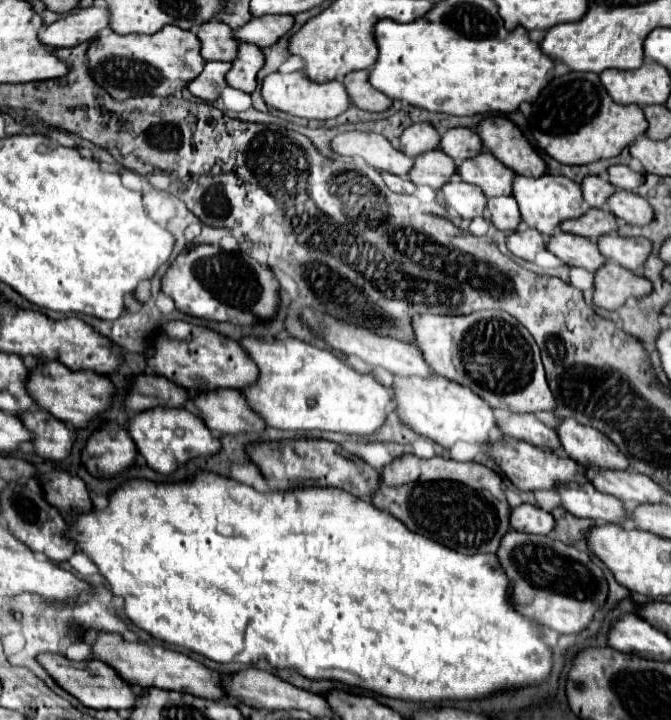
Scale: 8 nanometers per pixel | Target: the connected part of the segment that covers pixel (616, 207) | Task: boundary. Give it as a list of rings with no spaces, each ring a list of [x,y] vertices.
[[[617,190],[609,200],[607,208],[621,220],[633,226],[645,226],[649,220],[653,220],[653,208],[649,208],[649,202],[637,194]]]

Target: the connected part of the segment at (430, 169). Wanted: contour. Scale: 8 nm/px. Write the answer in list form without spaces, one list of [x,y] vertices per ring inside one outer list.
[[[429,150],[415,158],[415,166],[409,172],[409,178],[417,186],[431,186],[433,190],[441,190],[449,182],[449,178],[457,172],[457,164],[441,150]]]

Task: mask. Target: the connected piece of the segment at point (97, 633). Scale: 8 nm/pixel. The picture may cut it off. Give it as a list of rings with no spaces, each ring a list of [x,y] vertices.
[[[85,630],[83,642],[91,646],[91,654],[95,660],[109,664],[123,680],[127,680],[133,686],[137,684],[141,688],[157,686],[157,688],[179,690],[179,692],[187,692],[199,698],[203,696],[203,698],[213,698],[213,700],[225,694],[221,690],[221,680],[217,674],[213,674],[209,668],[205,668],[203,664],[195,662],[193,658],[181,652],[175,652],[163,646],[149,646],[145,642],[129,642],[121,634],[111,634],[111,632],[101,632],[101,630]]]

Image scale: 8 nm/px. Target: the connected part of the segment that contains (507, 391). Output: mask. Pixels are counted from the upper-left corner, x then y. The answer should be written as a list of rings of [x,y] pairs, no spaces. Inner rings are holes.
[[[481,310],[467,316],[413,316],[413,332],[415,332],[415,344],[425,356],[425,362],[433,372],[459,382],[477,396],[481,396],[491,408],[501,408],[509,412],[537,412],[537,410],[555,410],[555,398],[547,386],[545,370],[539,358],[539,346],[535,344],[533,336],[519,324],[513,316],[501,310]]]

